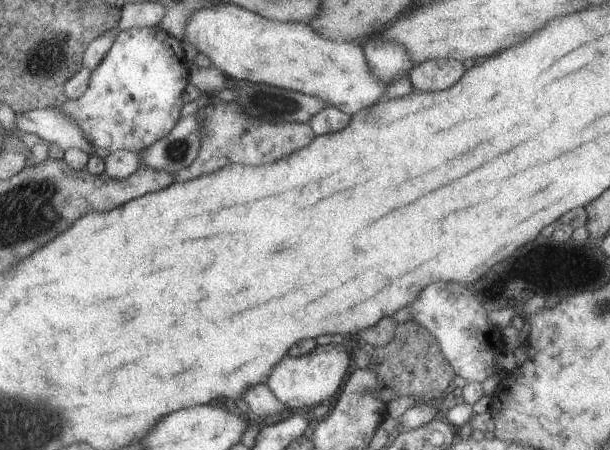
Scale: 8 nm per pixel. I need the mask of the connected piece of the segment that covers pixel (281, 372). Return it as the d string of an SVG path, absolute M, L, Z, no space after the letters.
M334 343L316 345L308 354L298 358L286 354L280 362L274 365L274 370L270 372L265 385L286 406L287 410L319 405L335 394L346 372L353 369L349 353L342 343Z

